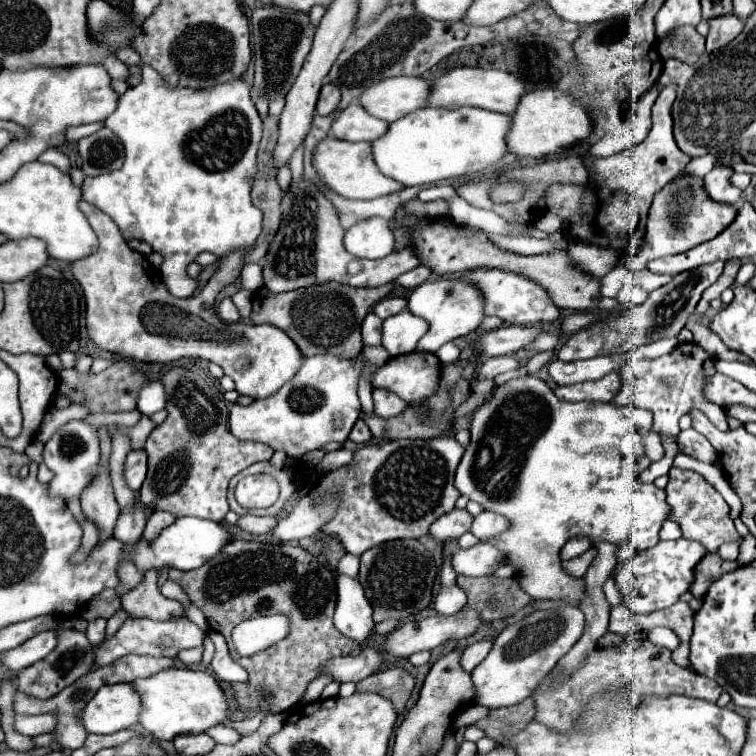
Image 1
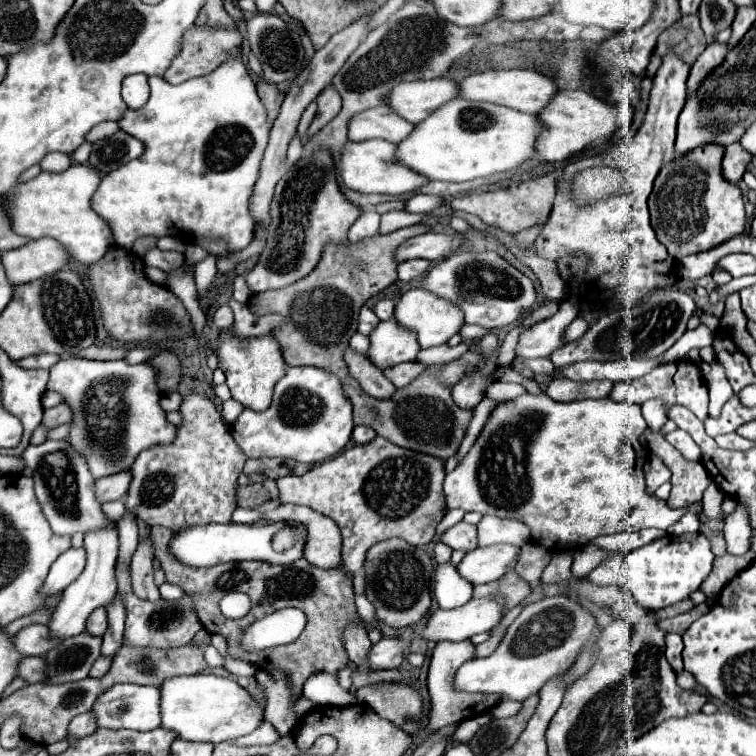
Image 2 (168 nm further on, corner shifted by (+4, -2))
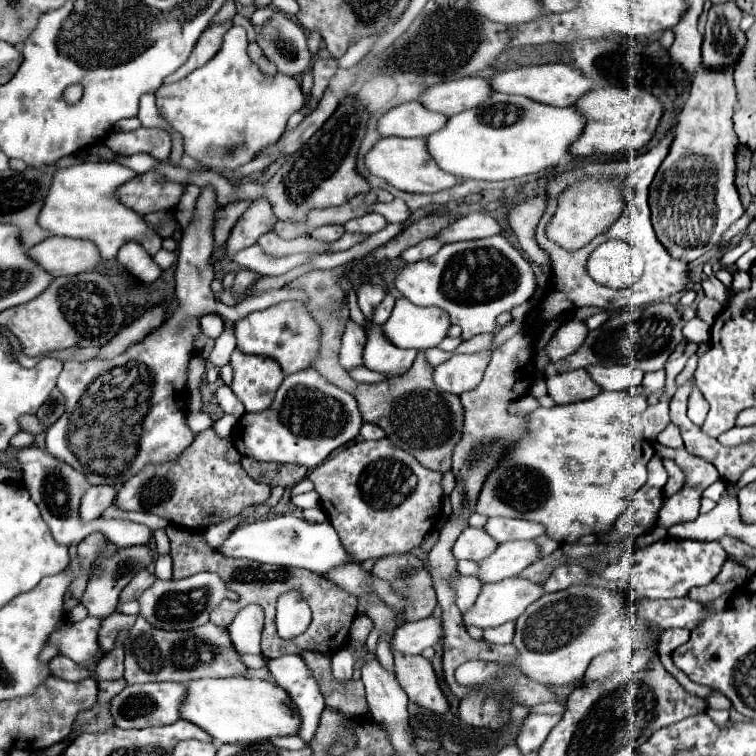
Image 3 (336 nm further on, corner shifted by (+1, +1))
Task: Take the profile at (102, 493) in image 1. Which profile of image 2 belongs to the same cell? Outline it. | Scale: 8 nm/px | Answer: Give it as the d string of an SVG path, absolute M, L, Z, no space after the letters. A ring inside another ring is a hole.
M104 527L100 531L92 531L84 537L84 549L86 549L86 567L82 575L64 589L62 599L52 615L50 631L56 637L72 637L86 629L88 615L102 605L110 605L116 597L116 577L114 577L114 565L118 555L118 531L114 527Z

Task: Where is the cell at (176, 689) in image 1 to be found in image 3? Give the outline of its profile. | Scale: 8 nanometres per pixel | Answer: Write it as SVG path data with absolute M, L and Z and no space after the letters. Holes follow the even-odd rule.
M243 676L233 678L201 678L187 684L187 694L179 706L183 720L205 730L215 742L261 742L271 736L297 734L301 720L289 708L289 696L271 682L251 680Z

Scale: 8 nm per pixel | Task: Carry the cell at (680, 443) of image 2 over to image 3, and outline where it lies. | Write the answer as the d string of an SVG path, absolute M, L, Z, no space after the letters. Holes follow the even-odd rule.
M669 424L659 436L657 436L657 442L663 444L663 446L669 446L669 448L685 448L683 446L683 440L681 440L681 432L675 424Z

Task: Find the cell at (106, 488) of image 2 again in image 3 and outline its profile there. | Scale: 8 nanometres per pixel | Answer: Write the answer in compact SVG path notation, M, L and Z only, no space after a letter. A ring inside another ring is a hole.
M91 486L81 500L81 518L93 520L103 514L107 506L113 504L117 496L117 488L113 486Z

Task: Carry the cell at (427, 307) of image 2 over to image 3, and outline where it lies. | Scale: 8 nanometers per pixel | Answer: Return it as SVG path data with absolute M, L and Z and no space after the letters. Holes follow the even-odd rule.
M399 298L393 314L383 324L385 336L399 348L415 348L405 344L417 344L415 350L427 350L437 346L449 332L451 320L441 308L425 308Z

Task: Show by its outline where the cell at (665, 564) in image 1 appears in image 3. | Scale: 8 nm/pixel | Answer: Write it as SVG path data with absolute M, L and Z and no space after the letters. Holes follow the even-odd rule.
M667 536L633 554L631 586L647 598L685 598L691 588L709 584L721 572L725 560L727 552L721 548L719 542L681 540Z

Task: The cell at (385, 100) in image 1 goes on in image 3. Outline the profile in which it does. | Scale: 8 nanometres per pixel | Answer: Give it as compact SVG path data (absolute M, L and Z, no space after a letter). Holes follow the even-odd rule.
M463 78L433 84L421 92L419 102L429 112L439 112L445 116L455 116L457 112L475 108L491 94L485 78Z

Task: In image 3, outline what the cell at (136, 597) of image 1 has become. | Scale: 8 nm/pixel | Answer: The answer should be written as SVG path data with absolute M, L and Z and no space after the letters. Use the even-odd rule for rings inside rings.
M147 568L139 570L139 572L133 576L133 580L123 588L119 600L121 600L121 602L125 602L125 600L135 600L141 592L145 592L149 586L153 586L155 580L157 580L157 576L151 574Z

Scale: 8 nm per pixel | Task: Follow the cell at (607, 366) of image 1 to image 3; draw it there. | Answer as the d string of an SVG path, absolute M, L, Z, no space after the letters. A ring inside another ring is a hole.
M627 364L587 366L585 370L603 390L629 390L629 388L639 386L643 380L643 372Z

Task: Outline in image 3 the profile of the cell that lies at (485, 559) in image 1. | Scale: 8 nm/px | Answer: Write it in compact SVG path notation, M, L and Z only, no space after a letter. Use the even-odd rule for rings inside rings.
M503 542L497 546L497 550L491 556L477 562L479 564L477 578L483 584L499 582L517 576L523 568L533 564L533 560L537 558L539 558L539 550L535 542Z

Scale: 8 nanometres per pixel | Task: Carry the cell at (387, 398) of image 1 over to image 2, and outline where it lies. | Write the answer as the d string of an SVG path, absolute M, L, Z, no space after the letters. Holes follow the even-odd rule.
M352 347L344 351L344 361L348 365L350 375L360 383L360 387L376 397L376 399L390 399L390 395L396 391L396 387L384 377L384 373L374 367L364 355L356 353Z

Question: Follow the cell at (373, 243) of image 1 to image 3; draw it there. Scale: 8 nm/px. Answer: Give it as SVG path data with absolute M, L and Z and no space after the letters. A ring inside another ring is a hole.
M371 212L361 218L353 218L353 220L345 222L347 232L361 232L361 234L375 234L375 232L383 230L385 226L387 226L387 220L377 212Z

